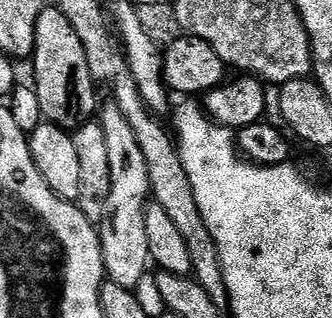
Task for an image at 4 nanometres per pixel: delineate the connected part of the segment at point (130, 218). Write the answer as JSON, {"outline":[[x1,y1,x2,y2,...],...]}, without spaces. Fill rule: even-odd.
{"outline":[[107,102,104,108,102,105,97,120,105,130,109,174,113,177,109,202,105,202,105,218,97,226,103,251,103,271,110,283,134,290,141,278,149,272,149,265,152,263,148,231,145,230,147,205,152,199,149,166,145,166,145,154,141,154,141,146,133,134,133,126,129,126,125,114,121,114,114,102]]}

